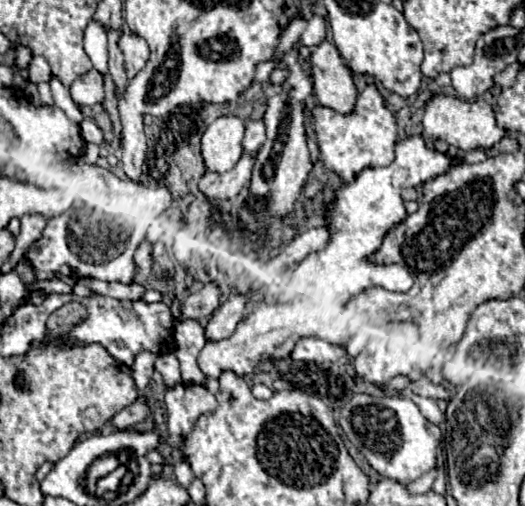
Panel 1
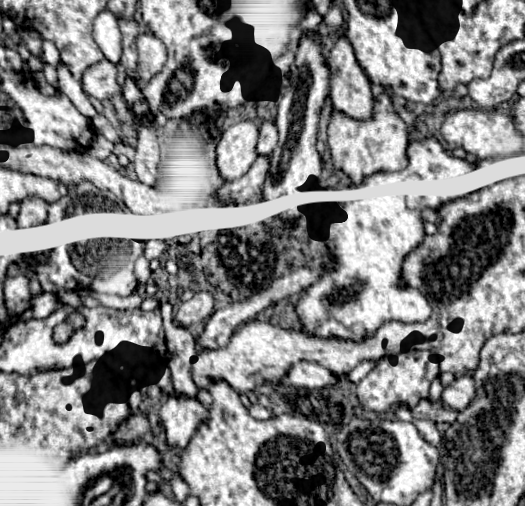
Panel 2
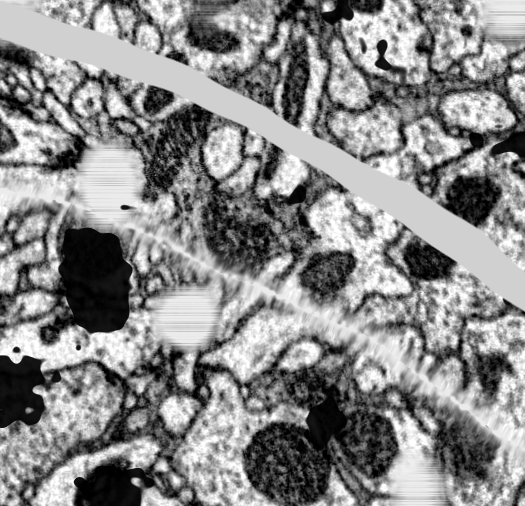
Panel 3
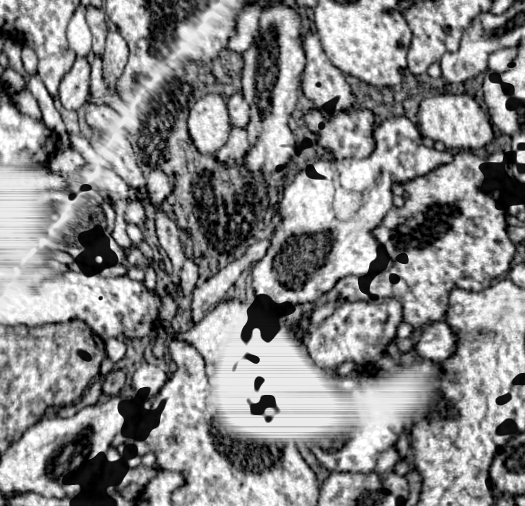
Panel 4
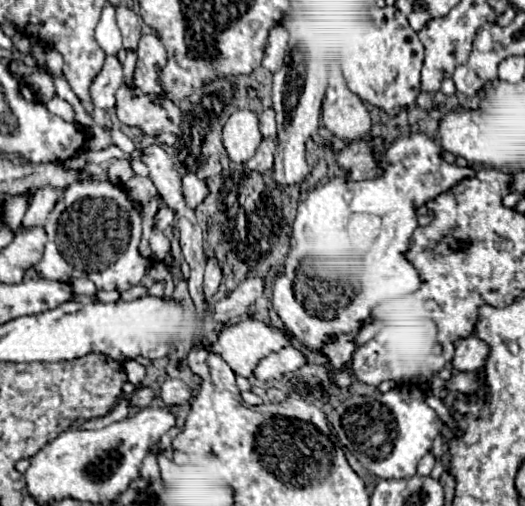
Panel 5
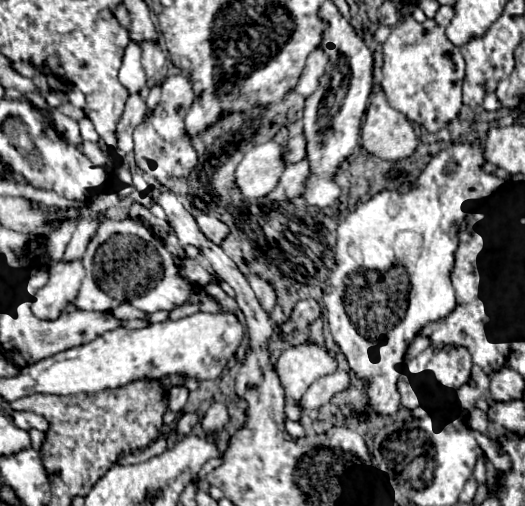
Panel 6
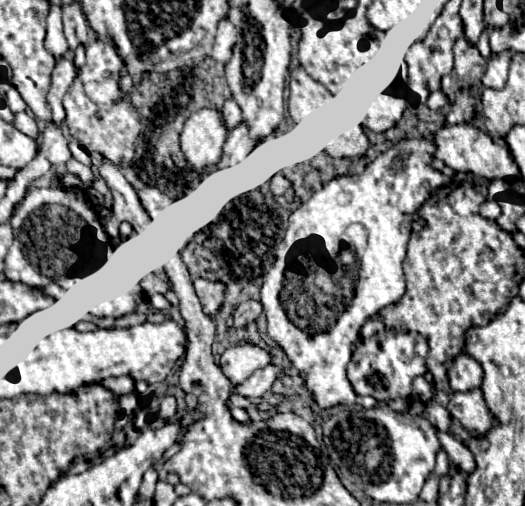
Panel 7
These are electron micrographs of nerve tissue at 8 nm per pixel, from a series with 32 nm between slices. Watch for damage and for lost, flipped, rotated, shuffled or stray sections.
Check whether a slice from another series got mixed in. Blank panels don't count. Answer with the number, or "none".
none

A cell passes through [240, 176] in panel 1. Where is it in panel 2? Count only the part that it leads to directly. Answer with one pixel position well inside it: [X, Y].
[245, 189]

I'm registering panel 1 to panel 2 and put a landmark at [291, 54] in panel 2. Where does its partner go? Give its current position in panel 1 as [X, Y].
[275, 57]

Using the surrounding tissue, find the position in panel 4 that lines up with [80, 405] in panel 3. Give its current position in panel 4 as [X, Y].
[61, 361]

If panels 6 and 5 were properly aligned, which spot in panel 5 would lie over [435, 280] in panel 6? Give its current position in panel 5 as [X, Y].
[395, 261]

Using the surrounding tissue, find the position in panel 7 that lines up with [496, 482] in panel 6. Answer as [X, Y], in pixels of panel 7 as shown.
[456, 480]

